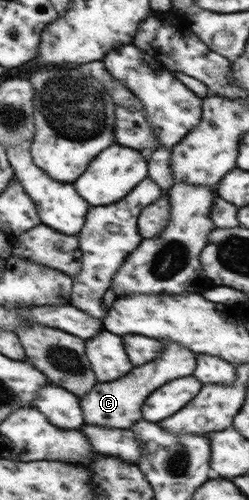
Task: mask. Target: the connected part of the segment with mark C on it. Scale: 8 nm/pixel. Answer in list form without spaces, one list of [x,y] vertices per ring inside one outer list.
[[[163,342],[163,354],[161,358],[143,364],[141,368],[133,368],[125,378],[115,380],[115,382],[99,382],[91,388],[89,393],[84,394],[80,398],[80,408],[83,410],[83,418],[85,424],[91,426],[105,426],[105,428],[131,428],[135,422],[139,422],[142,416],[143,402],[147,400],[147,396],[151,392],[155,392],[157,388],[161,388],[163,384],[175,380],[175,378],[183,378],[183,376],[191,376],[195,370],[196,356],[191,354],[187,348],[175,344],[175,342]]]

